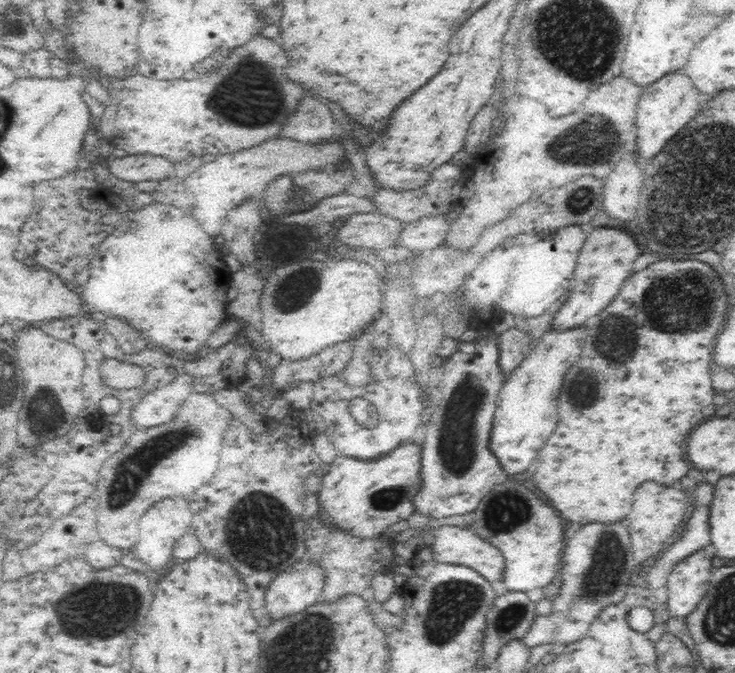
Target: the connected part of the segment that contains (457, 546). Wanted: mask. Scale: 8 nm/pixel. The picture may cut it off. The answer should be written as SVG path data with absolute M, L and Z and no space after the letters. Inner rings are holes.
M463 526L438 527L434 540L433 559L444 564L464 565L476 570L496 586L504 575L504 557L499 548L478 538Z

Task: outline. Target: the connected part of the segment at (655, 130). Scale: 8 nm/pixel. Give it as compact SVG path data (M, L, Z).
M666 74L656 84L650 84L646 88L646 92L640 98L636 116L636 152L640 158L654 158L670 142L670 138L678 134L696 116L698 110L703 109L698 108L700 98L696 90L692 80L684 74Z

